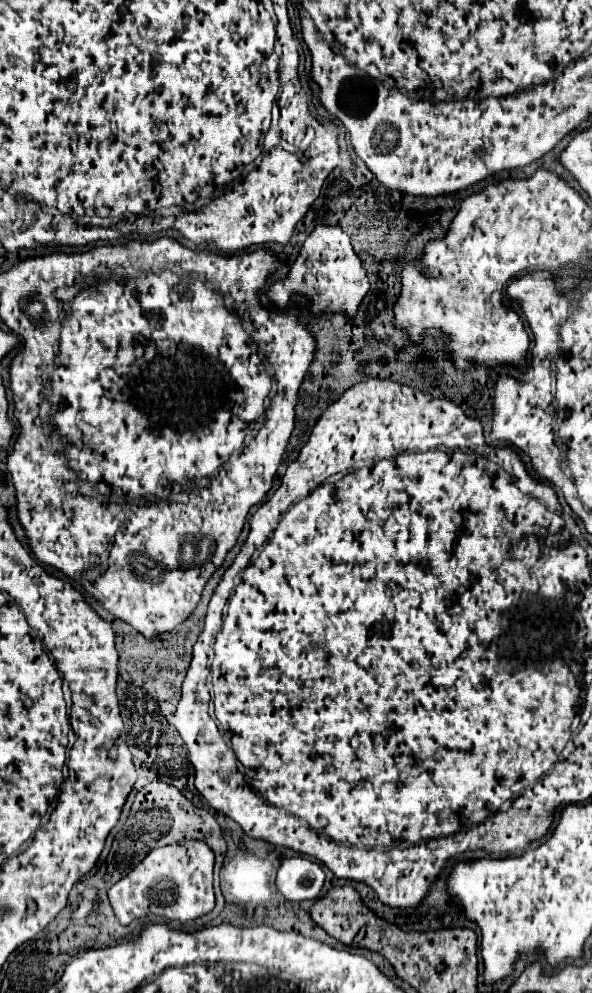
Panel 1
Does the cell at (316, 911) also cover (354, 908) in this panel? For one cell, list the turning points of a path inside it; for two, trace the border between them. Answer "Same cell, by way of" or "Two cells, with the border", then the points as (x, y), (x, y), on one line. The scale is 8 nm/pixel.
Same cell, by way of (335, 907)

